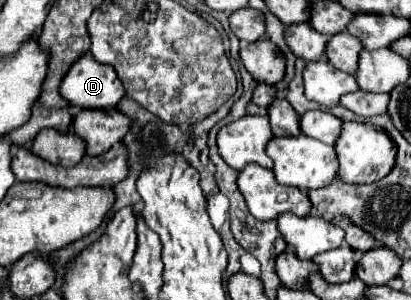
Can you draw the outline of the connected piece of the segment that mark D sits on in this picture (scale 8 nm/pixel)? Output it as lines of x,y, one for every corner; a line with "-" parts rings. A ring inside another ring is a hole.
81,55
65,73
59,93
69,105
83,109
107,109
115,107
125,95
115,69
109,65
97,65
93,57

